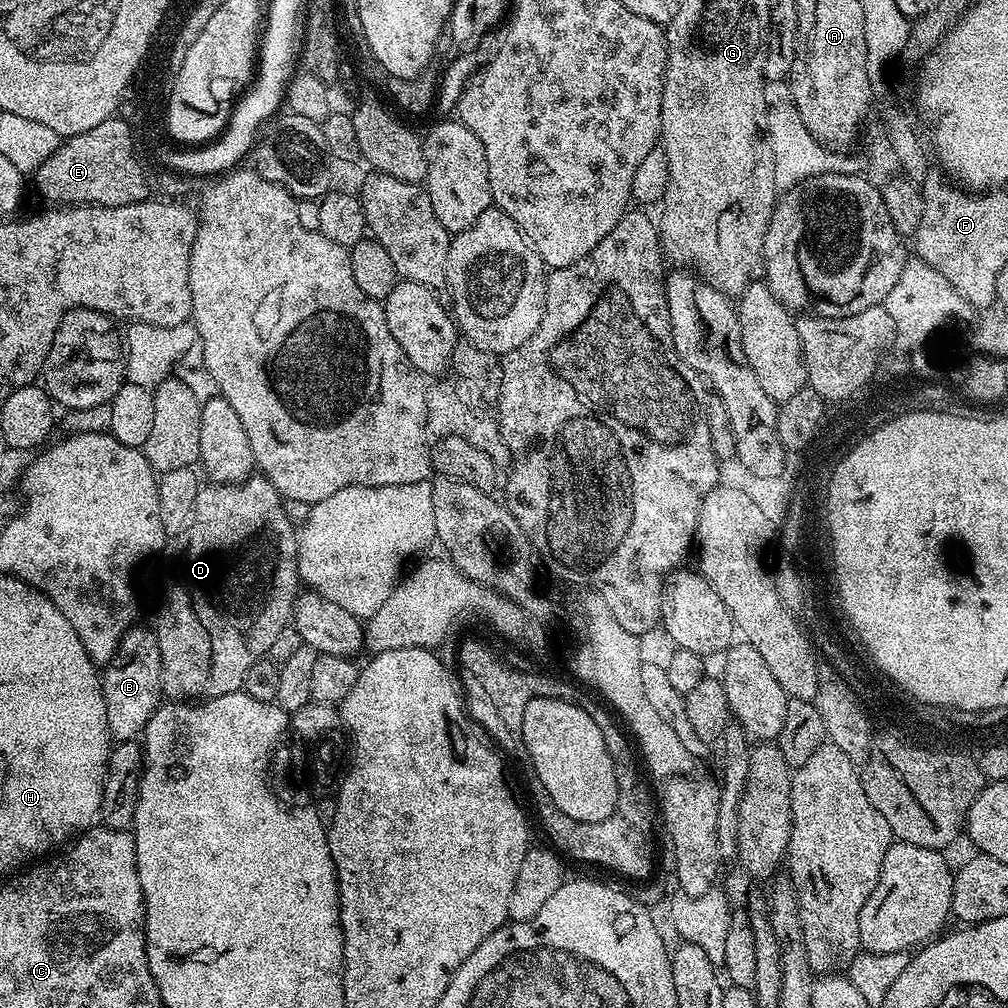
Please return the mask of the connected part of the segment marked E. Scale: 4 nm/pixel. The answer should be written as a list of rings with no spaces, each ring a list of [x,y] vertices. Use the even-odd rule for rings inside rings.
[[[124,118],[98,122],[98,126],[82,130],[82,134],[69,136],[38,166],[34,173],[37,197],[43,201],[48,196],[57,199],[76,197],[83,200],[100,200],[120,204],[144,195],[144,181],[132,160],[128,148],[129,128]]]

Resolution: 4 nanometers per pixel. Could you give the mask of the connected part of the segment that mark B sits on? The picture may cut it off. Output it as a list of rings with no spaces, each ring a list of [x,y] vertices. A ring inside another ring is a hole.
[[[134,626],[124,635],[116,655],[108,661],[102,672],[108,735],[116,742],[139,737],[148,724],[148,719],[162,703],[162,658],[158,650],[158,638],[151,627],[140,627]]]

